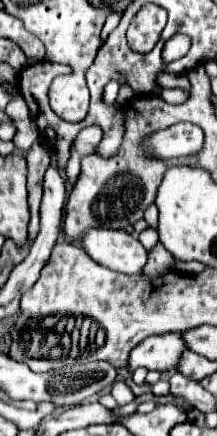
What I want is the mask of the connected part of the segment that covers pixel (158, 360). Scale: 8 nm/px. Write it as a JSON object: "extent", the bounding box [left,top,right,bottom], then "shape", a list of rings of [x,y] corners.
{"extent":[129,333,187,373],"shape":[[[169,333],[169,335],[153,335],[141,341],[129,357],[129,371],[133,373],[137,367],[147,367],[149,371],[171,371],[177,369],[179,359],[183,351],[187,349],[187,343],[183,343],[181,333]]]}

